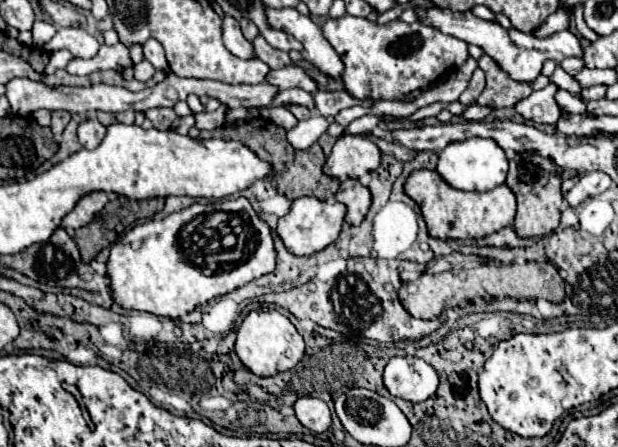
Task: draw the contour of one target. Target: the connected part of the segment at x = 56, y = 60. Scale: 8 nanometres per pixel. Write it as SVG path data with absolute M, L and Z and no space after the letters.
M57 50L57 52L53 52L51 54L51 62L49 62L49 66L45 68L45 74L51 74L53 70L59 70L59 68L67 68L67 64L71 62L71 54L69 54L69 50Z

